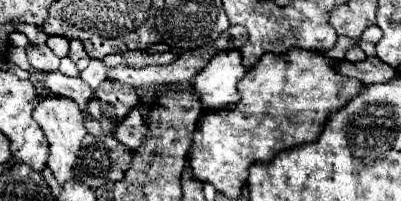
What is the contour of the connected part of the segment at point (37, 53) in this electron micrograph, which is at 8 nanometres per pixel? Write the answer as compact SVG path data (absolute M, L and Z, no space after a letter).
M28 46L26 48L28 60L32 64L34 70L58 70L60 66L60 58L56 58L56 54L52 54L52 50L48 50L48 46Z

